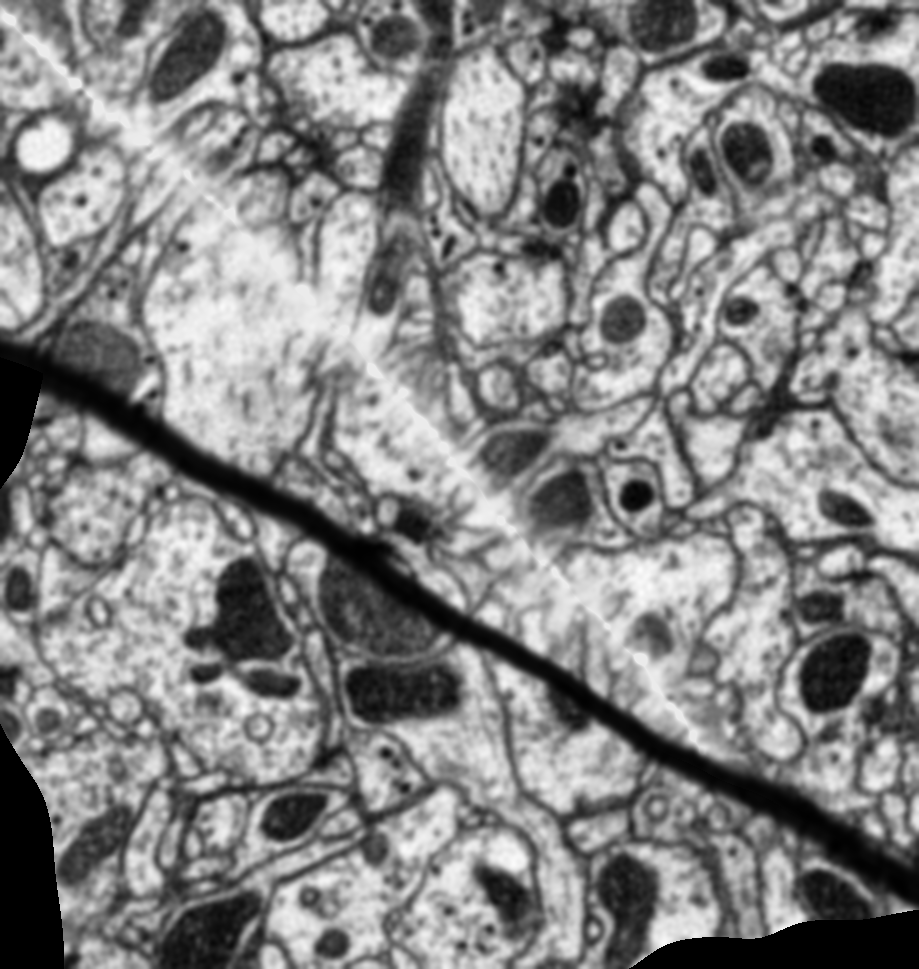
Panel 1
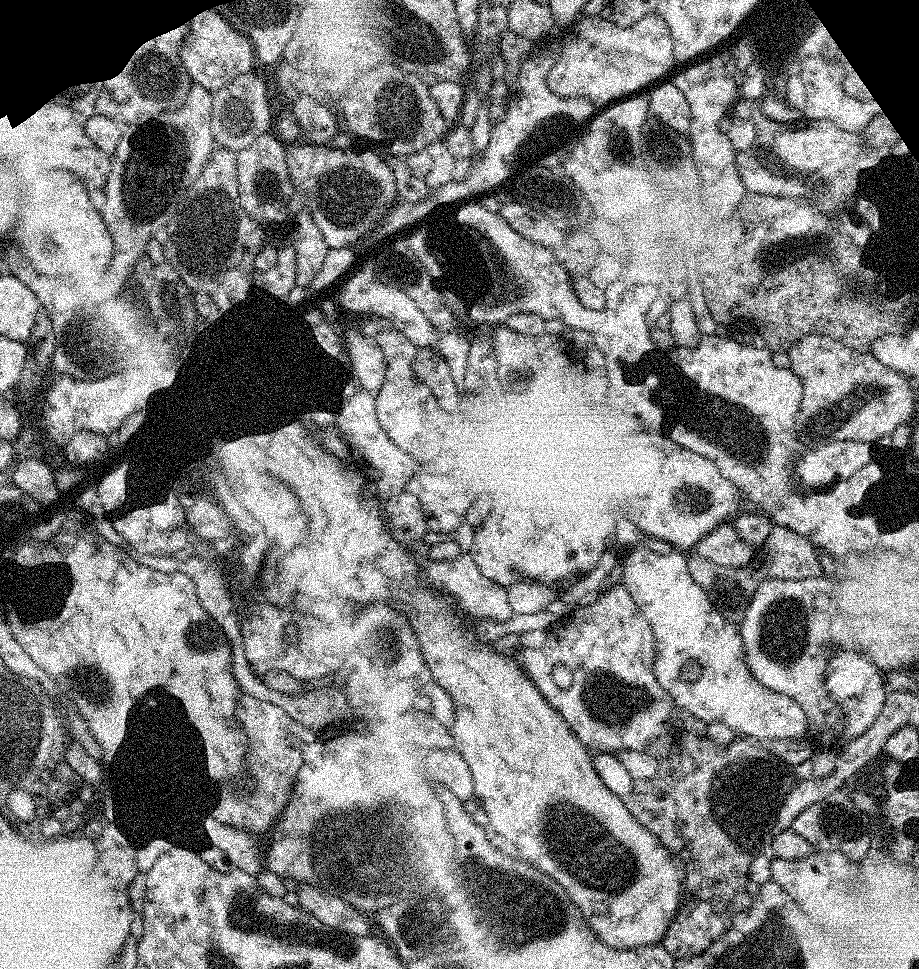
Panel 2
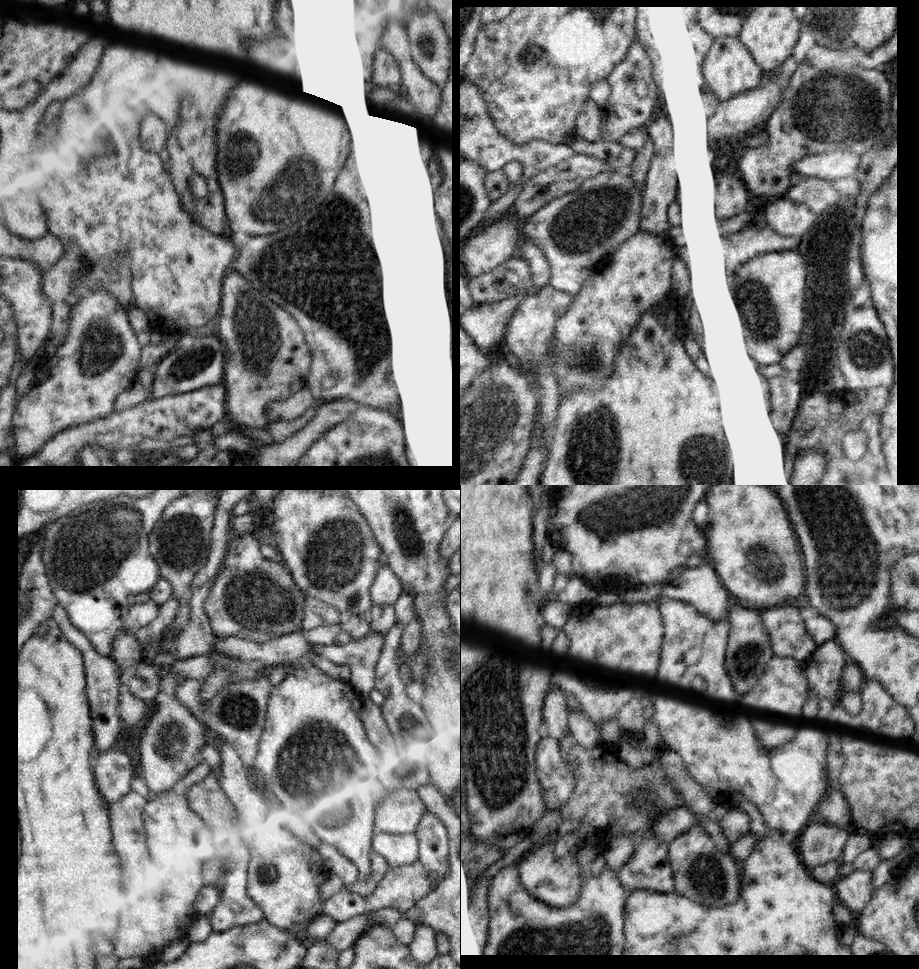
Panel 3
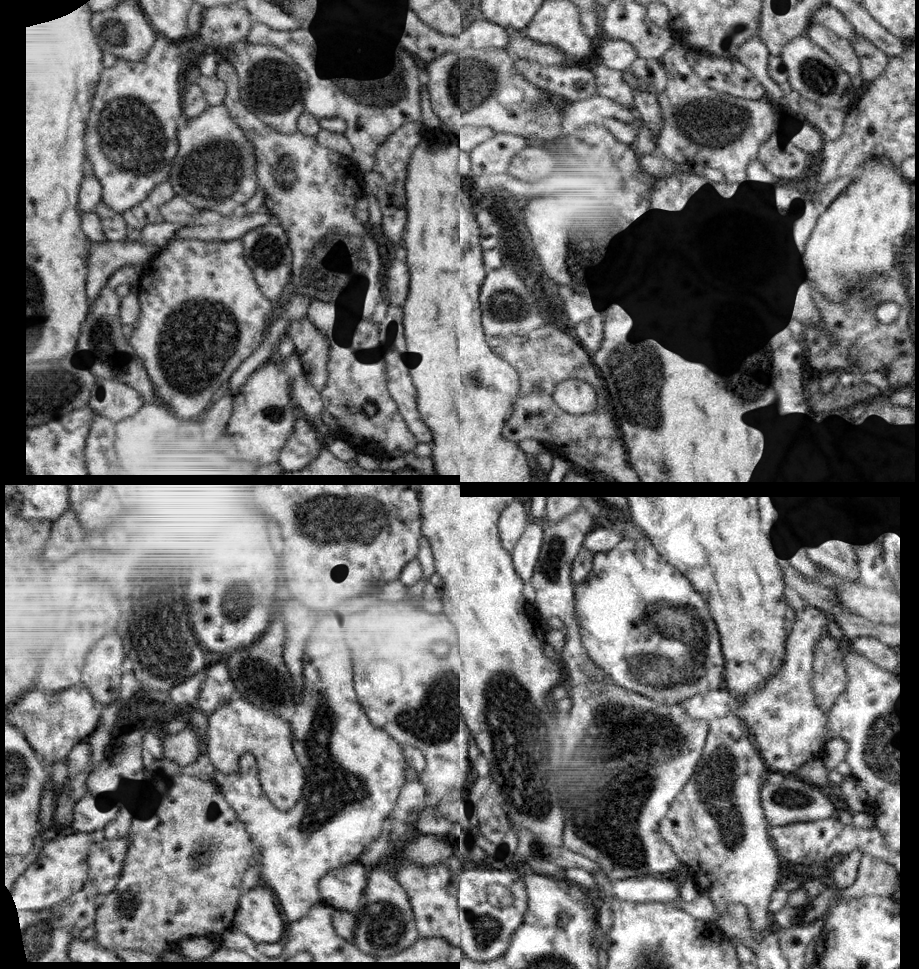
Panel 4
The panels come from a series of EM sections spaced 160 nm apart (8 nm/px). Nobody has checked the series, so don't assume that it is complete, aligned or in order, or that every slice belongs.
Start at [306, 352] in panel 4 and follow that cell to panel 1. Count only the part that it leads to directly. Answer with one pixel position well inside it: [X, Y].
[710, 203]

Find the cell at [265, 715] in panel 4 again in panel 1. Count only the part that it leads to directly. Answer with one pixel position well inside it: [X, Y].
[839, 677]

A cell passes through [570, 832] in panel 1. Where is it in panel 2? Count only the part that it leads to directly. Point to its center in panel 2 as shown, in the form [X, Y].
[696, 926]

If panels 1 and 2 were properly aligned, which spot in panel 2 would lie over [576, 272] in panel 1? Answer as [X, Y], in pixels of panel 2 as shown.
[355, 424]

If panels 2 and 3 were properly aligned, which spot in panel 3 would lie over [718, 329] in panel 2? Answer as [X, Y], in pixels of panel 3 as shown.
[453, 950]

